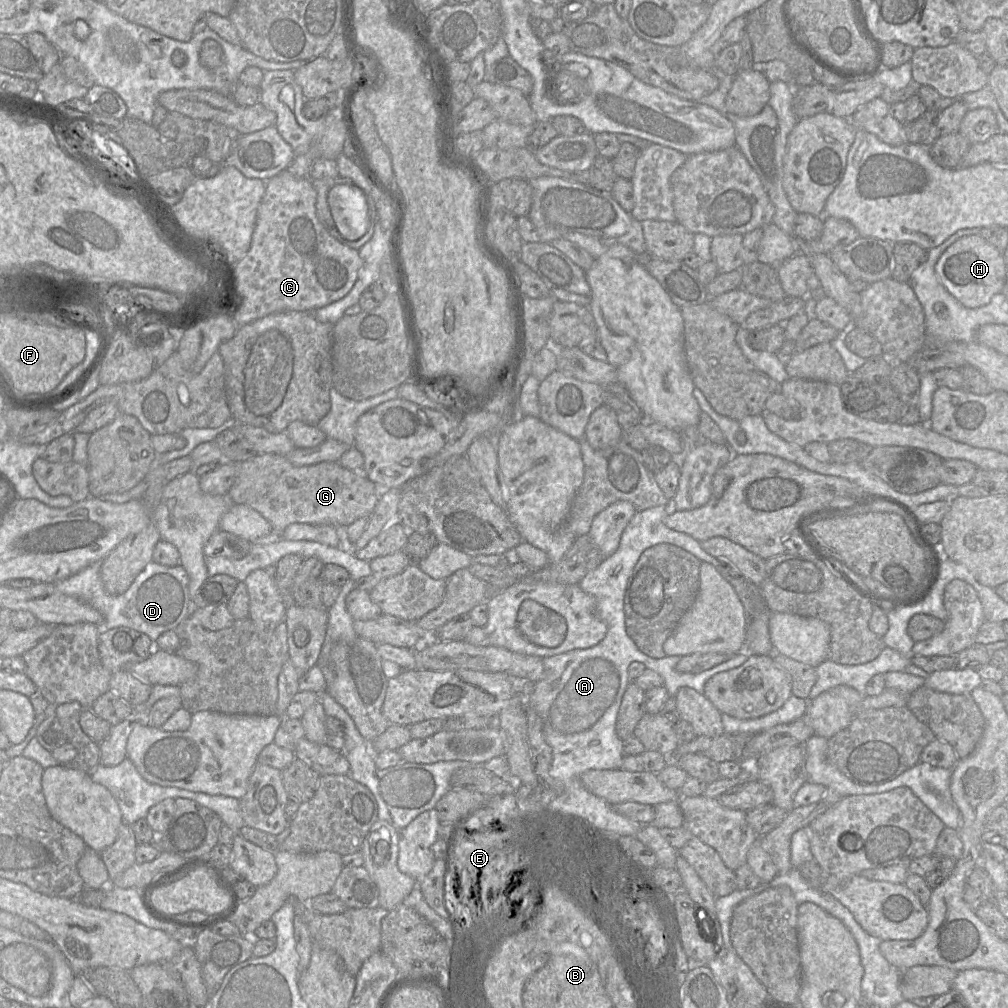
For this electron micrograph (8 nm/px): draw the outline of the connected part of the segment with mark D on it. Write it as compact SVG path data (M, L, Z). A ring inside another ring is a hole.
M153 561L137 575L121 595L111 596L104 590L100 577L101 562L95 562L77 574L54 583L59 592L74 597L102 615L100 629L127 627L147 635L152 642L164 632L174 630L189 617L195 607L188 593L189 576L180 565L163 566Z

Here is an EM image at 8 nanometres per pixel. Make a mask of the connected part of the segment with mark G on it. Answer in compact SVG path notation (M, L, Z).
M266 453L236 464L236 478L227 493L233 504L243 504L261 514L272 526L275 536L280 536L292 523L310 525L348 526L374 511L381 491L364 474L342 467L338 462L320 462L308 466L295 466L285 455Z

